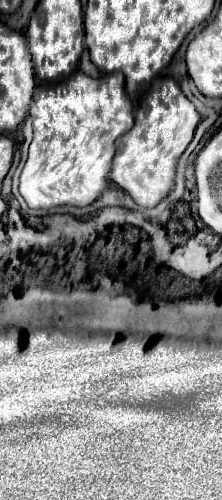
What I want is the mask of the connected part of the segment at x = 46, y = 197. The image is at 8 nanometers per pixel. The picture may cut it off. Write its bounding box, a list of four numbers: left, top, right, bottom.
[19,73,133,209]

